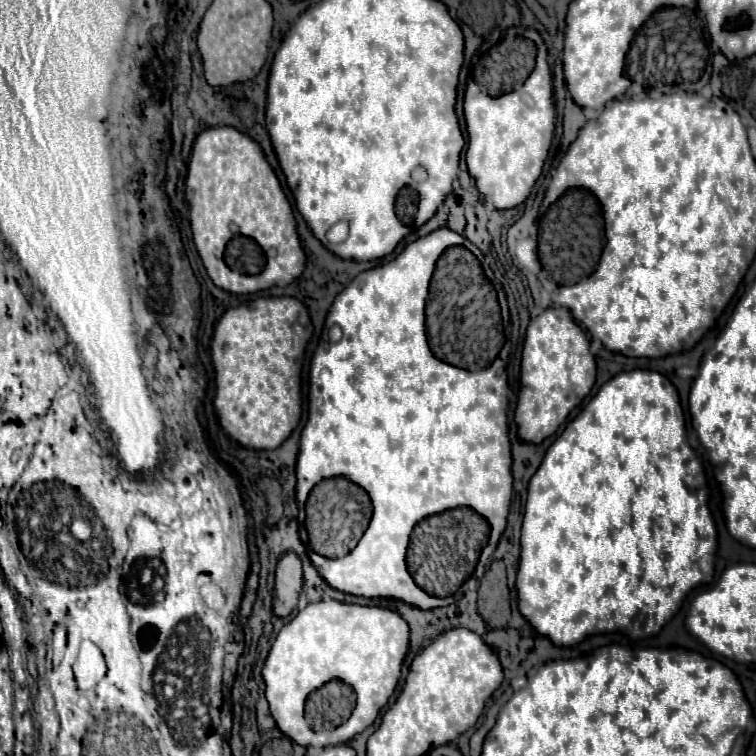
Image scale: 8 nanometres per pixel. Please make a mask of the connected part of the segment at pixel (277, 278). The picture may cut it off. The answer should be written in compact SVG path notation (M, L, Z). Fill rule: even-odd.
M211 127L197 135L185 177L185 197L189 201L189 223L195 249L211 281L229 293L257 293L273 285L285 287L297 279L305 267L305 255L297 237L291 205L281 191L279 179L265 161L259 145L233 127Z

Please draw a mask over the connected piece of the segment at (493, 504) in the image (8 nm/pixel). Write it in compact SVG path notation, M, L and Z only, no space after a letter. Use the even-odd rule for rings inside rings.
M437 229L431 235L409 243L403 253L399 253L391 263L382 263L359 273L335 297L327 315L327 323L339 325L343 337L339 343L329 345L329 349L315 351L311 359L309 417L301 431L295 463L295 501L299 509L303 509L305 505L309 547L315 553L323 555L309 555L323 581L341 593L367 599L399 599L423 611L450 605L455 599L452 596L429 597L427 593L421 593L421 589L417 589L417 585L413 585L413 579L409 577L405 565L405 549L409 543L409 533L413 531L417 521L433 513L443 513L445 509L455 509L457 505L475 509L491 527L489 541L478 560L484 562L478 565L478 570L486 570L505 529L513 495L511 443L507 437L509 427L505 371L493 365L489 369L471 373L447 365L433 357L425 337L425 299L429 293L429 281L439 255L447 247L455 245L469 243L465 237L453 233L451 229Z

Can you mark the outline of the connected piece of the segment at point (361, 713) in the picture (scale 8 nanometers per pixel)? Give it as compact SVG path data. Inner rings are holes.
M333 599L307 605L279 631L279 635L277 635L277 639L275 639L267 659L265 659L265 665L261 669L269 711L277 723L279 731L283 735L287 735L289 739L293 739L297 745L307 747L307 749L319 749L319 747L341 745L341 743L351 741L357 733L361 733L363 729L367 729L369 725L375 723L381 707L385 707L385 703L393 695L397 681L399 681L399 675L401 675L401 665L405 659L407 647L409 647L409 625L395 611L381 609L381 607L347 605L347 603L339 603ZM343 681L347 685L353 685L353 689L357 691L357 705L355 705L353 689L347 687ZM301 705L305 705L305 717L311 723L313 731L321 733L323 729L327 729L331 725L333 725L333 729L341 725L341 729L335 729L331 735L325 735L325 737L317 737L315 733L309 733L309 729L305 729L305 719L301 717Z

